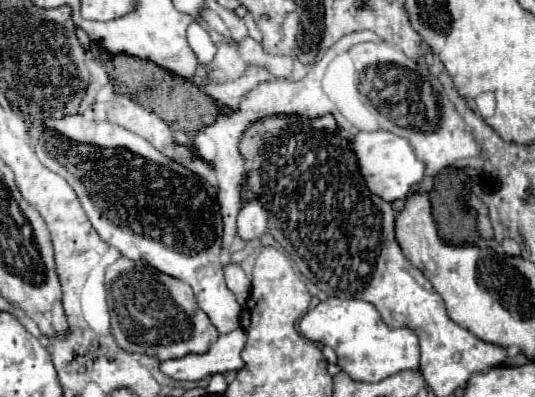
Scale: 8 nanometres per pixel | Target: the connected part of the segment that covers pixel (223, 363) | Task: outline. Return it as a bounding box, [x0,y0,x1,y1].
[161,328,247,380]

